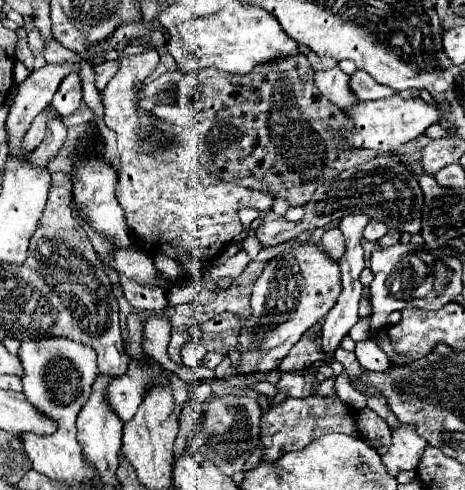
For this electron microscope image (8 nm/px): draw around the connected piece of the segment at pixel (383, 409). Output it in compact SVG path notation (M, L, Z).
M367 393L367 407L369 407L369 409L373 409L379 417L383 417L383 419L387 421L387 425L389 425L389 427L397 427L397 425L399 425L399 421L395 419L393 411L389 409L389 405L387 405L387 399L385 399L385 397Z

